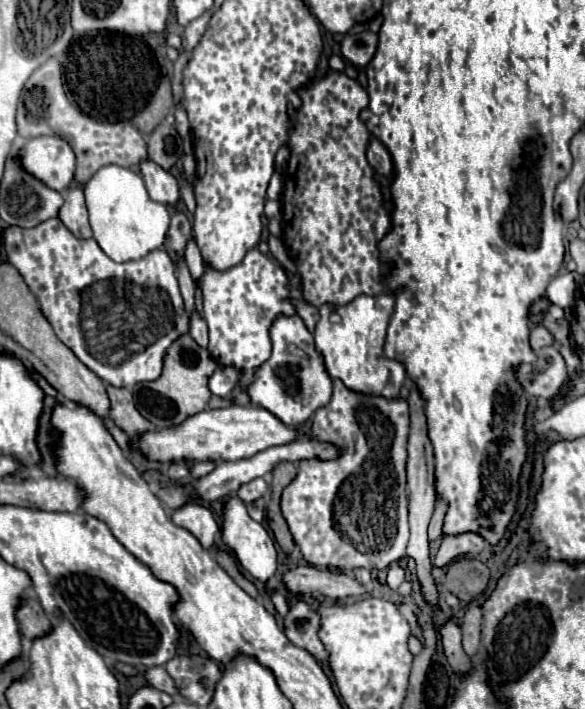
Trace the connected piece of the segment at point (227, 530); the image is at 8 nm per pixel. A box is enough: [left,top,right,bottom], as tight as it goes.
[221,495,277,583]

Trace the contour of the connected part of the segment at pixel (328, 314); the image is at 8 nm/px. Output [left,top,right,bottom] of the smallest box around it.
[315,293,405,399]

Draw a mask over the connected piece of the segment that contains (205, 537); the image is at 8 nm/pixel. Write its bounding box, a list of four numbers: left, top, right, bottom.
[171,503,219,549]

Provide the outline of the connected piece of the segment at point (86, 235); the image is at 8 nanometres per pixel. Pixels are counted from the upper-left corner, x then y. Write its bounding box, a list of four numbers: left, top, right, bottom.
[59,185,91,239]

